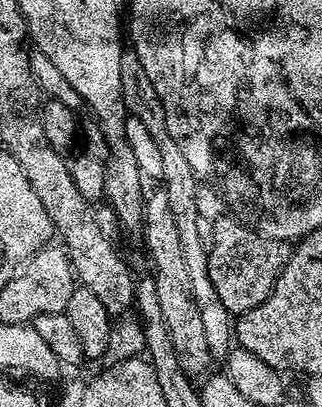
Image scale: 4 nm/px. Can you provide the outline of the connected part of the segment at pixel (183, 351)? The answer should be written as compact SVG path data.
M162 188L151 193L146 200L146 213L142 215L140 235L146 241L150 258L154 261L152 277L156 284L156 296L160 299L160 309L168 336L172 336L172 348L180 360L180 368L191 380L205 375L211 369L212 355L208 339L204 336L204 323L200 321L200 310L192 296L192 284L188 284L188 268L184 265L184 248L180 248L180 232L176 232L176 216L172 216L168 196Z

